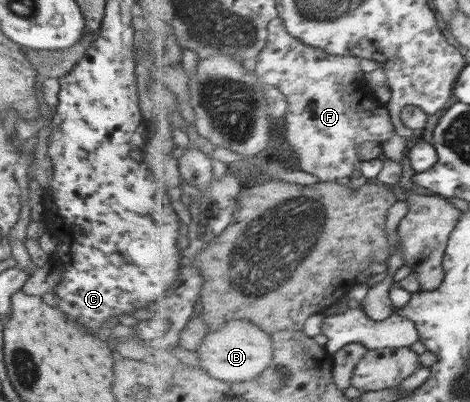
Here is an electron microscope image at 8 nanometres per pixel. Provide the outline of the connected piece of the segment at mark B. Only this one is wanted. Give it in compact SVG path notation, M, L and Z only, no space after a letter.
M236 318L223 323L220 329L207 332L200 351L195 354L198 364L211 377L227 383L242 383L244 379L257 378L272 363L275 345L271 332L263 330L255 322L246 318Z

